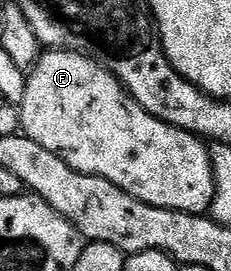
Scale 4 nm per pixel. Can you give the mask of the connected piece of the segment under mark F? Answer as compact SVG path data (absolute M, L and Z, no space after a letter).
M45 50L40 53L36 64L28 69L25 81L27 82L27 94L23 94L23 102L19 105L19 128L24 135L39 142L39 146L43 146L43 150L51 150L51 154L63 158L63 162L67 162L67 166L71 166L76 172L98 176L119 186L139 202L147 202L147 206L159 206L176 212L189 212L193 216L208 213L215 194L215 174L206 141L200 136L193 136L187 130L179 130L175 126L147 114L147 110L143 110L143 106L139 106L139 102L135 102L131 93L113 77L113 73L108 72L99 62L78 52Z

